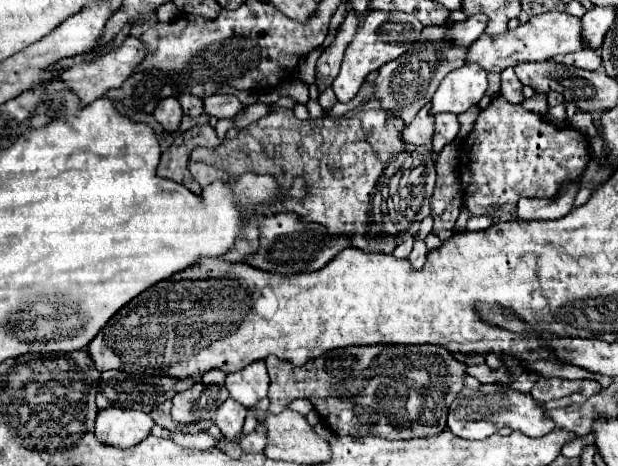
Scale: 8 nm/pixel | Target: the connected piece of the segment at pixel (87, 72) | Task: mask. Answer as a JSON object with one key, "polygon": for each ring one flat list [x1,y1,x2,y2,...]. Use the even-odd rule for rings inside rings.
{"polygon":[[129,35,121,45,117,45,115,49,111,49,111,53,105,53,103,57,87,57,87,61,83,61,83,57,69,57,67,61,61,61,59,65,65,71,59,77,67,85,71,85,71,89,75,89,75,93,79,93,79,99,83,103,91,103,91,101,103,97,109,89,121,87,145,57,147,57,147,45,141,39]]}

